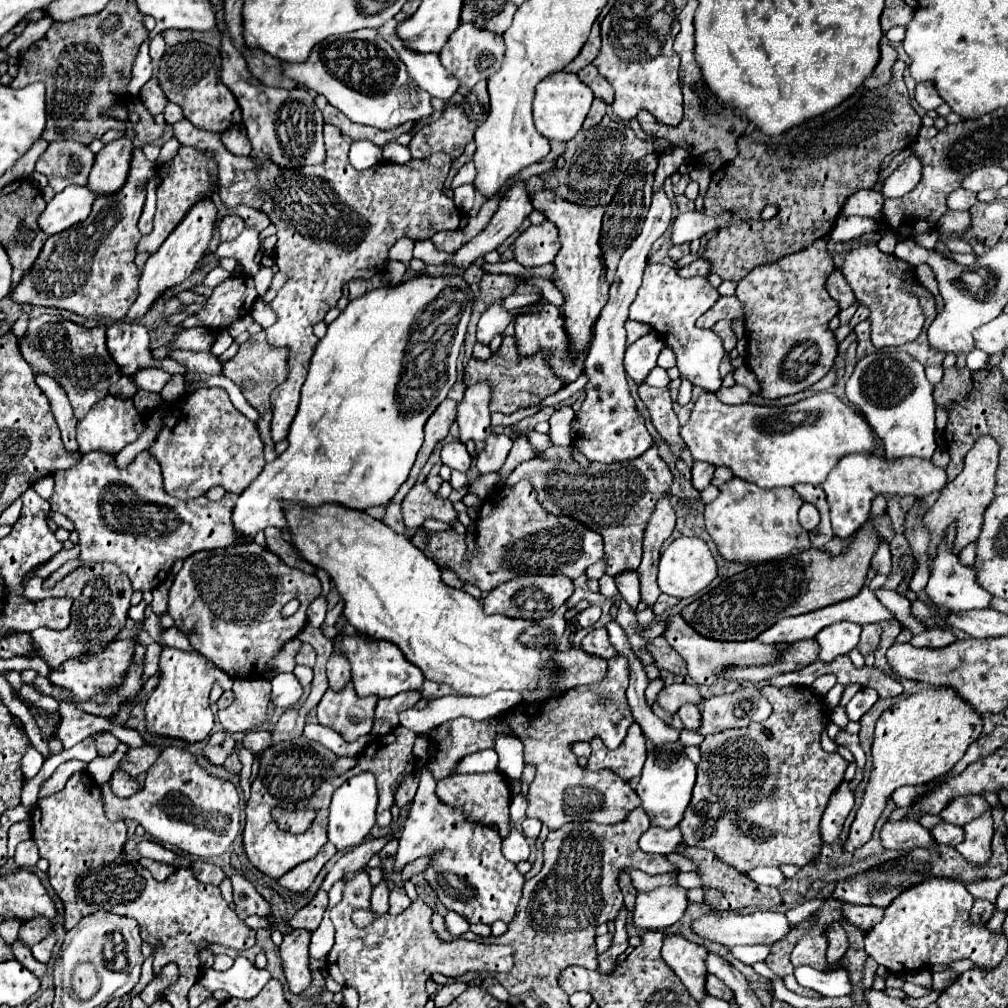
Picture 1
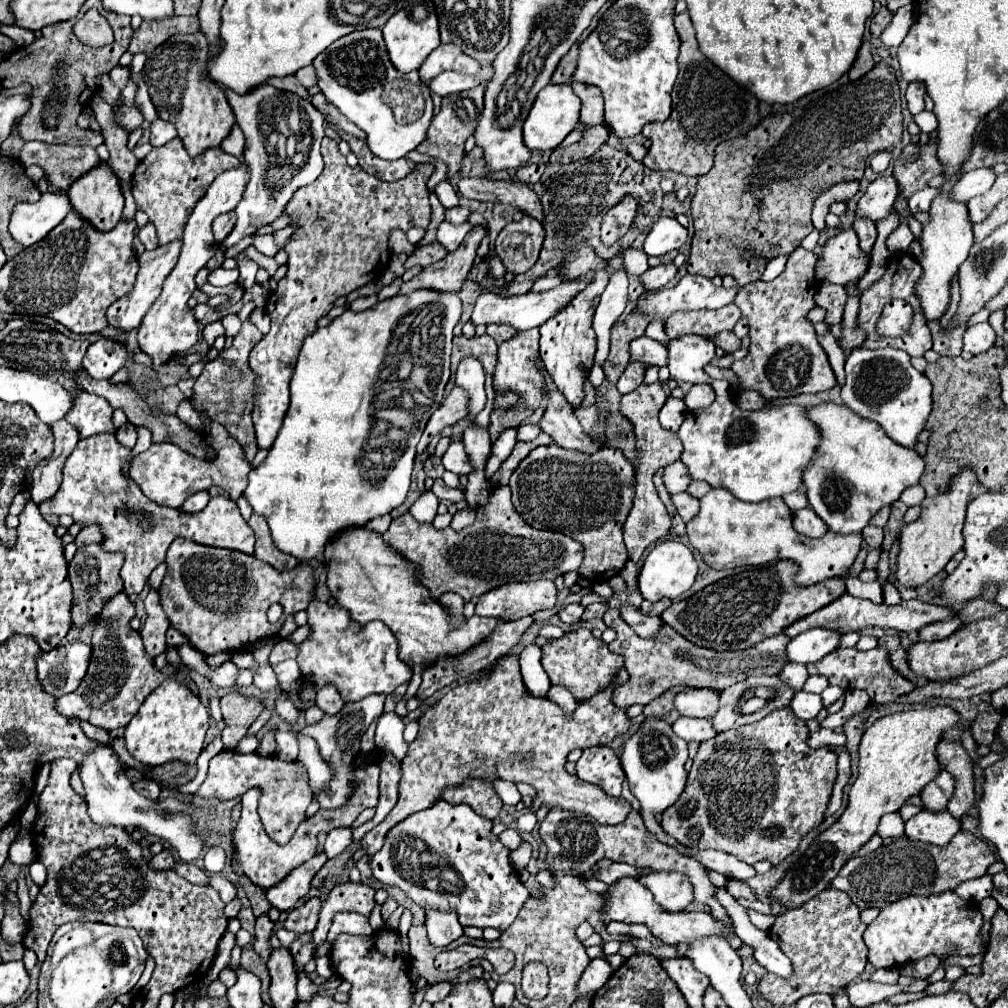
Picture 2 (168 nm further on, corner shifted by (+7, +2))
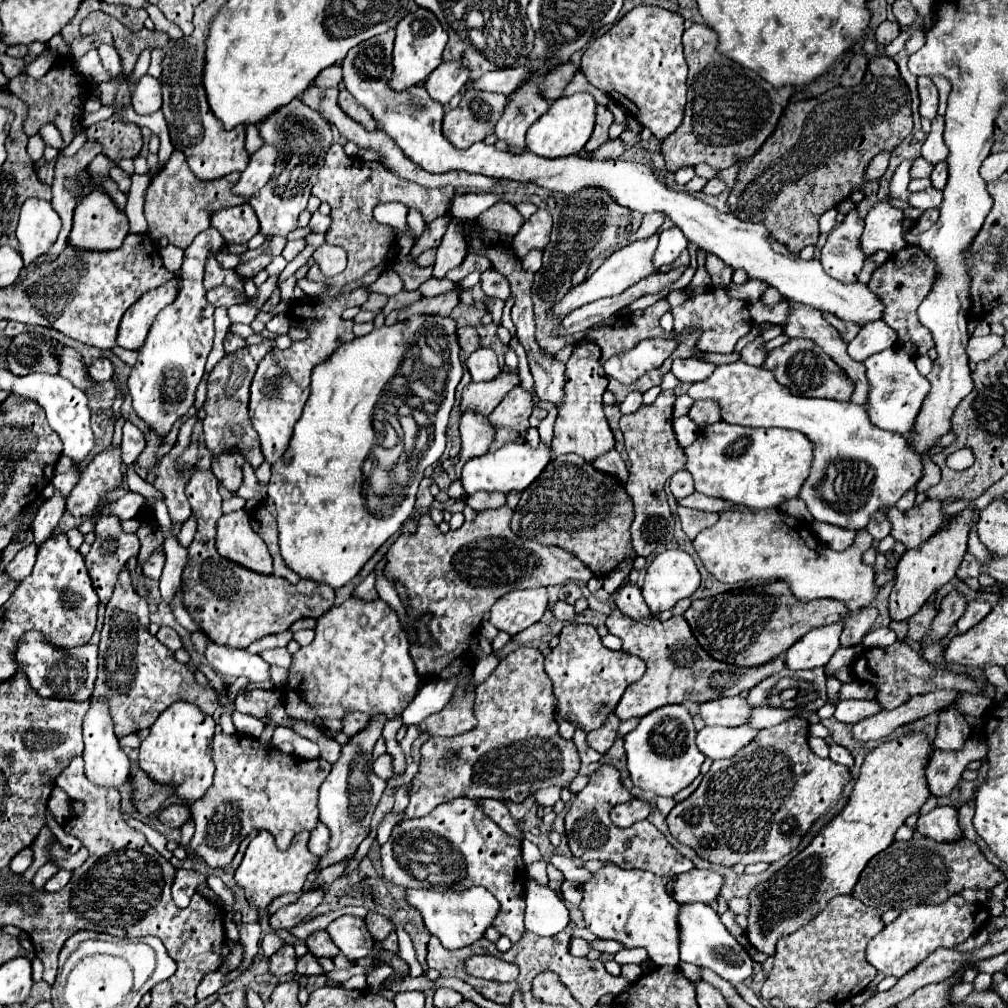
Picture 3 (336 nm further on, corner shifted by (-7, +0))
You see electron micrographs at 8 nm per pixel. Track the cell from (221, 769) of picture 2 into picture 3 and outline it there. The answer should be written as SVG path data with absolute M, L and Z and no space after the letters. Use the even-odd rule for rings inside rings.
M216 733L212 741L214 749L214 763L216 763L216 775L212 787L192 805L192 817L196 823L196 833L190 841L190 847L196 855L200 855L210 867L226 867L236 851L242 839L256 831L256 829L270 829L270 833L276 837L276 845L286 851L292 845L292 839L300 831L312 831L318 823L318 787L330 773L330 763L326 759L300 759L298 755L286 755L280 749L272 745L260 745L250 735L224 735ZM226 737L246 737L246 739L234 739L226 747Z

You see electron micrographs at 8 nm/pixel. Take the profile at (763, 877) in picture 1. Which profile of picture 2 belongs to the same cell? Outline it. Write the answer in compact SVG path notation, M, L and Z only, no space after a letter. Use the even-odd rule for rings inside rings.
M694 851L696 857L704 867L722 873L728 879L750 879L756 875L754 867L738 861L736 857L724 853L724 851Z

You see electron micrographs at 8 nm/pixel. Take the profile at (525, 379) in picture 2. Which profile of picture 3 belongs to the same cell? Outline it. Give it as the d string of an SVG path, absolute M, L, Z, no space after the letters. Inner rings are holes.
M516 385L488 417L496 429L496 439L490 451L504 447L506 443L524 443L524 435L530 427L529 418L534 408L532 393Z

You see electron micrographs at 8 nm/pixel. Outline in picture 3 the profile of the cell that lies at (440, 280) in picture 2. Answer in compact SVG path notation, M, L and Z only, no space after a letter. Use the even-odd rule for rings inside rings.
M456 283L452 291L448 293L442 293L442 295L436 295L436 297L422 297L418 299L416 303L408 305L408 307L402 307L402 309L394 309L392 313L388 313L386 317L386 323L396 323L396 321L402 321L402 319L408 319L416 313L434 313L434 315L450 315L452 309L460 303L460 293L462 293L462 287Z

